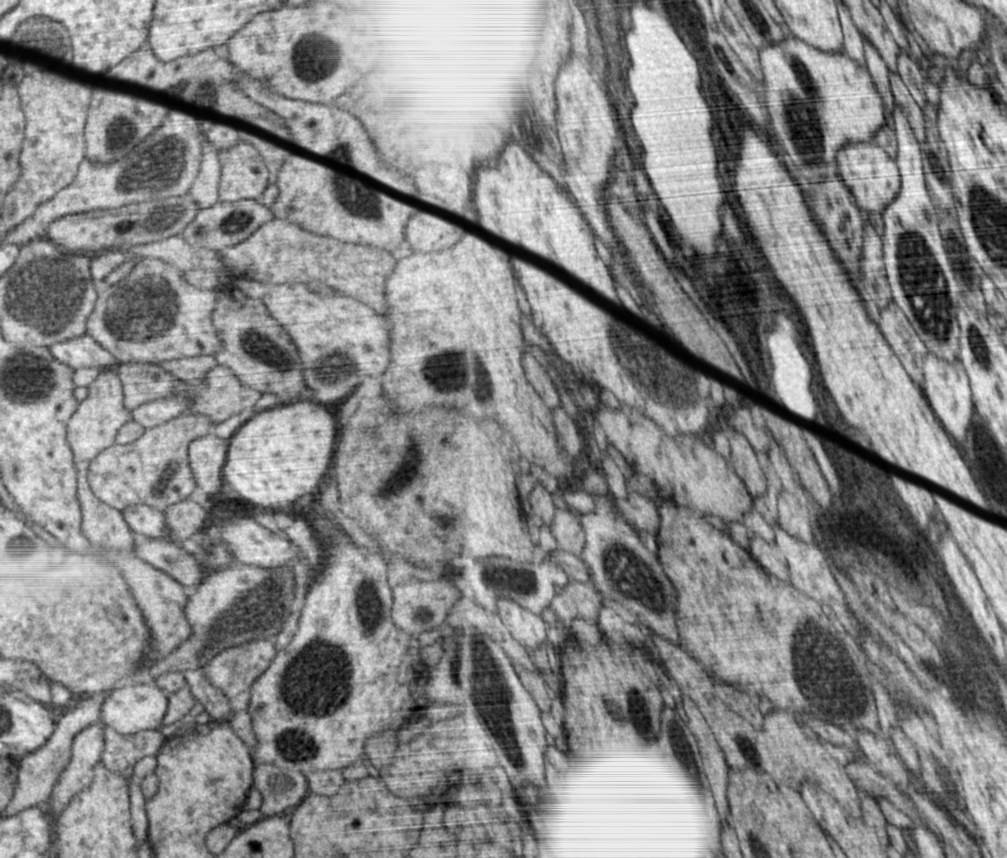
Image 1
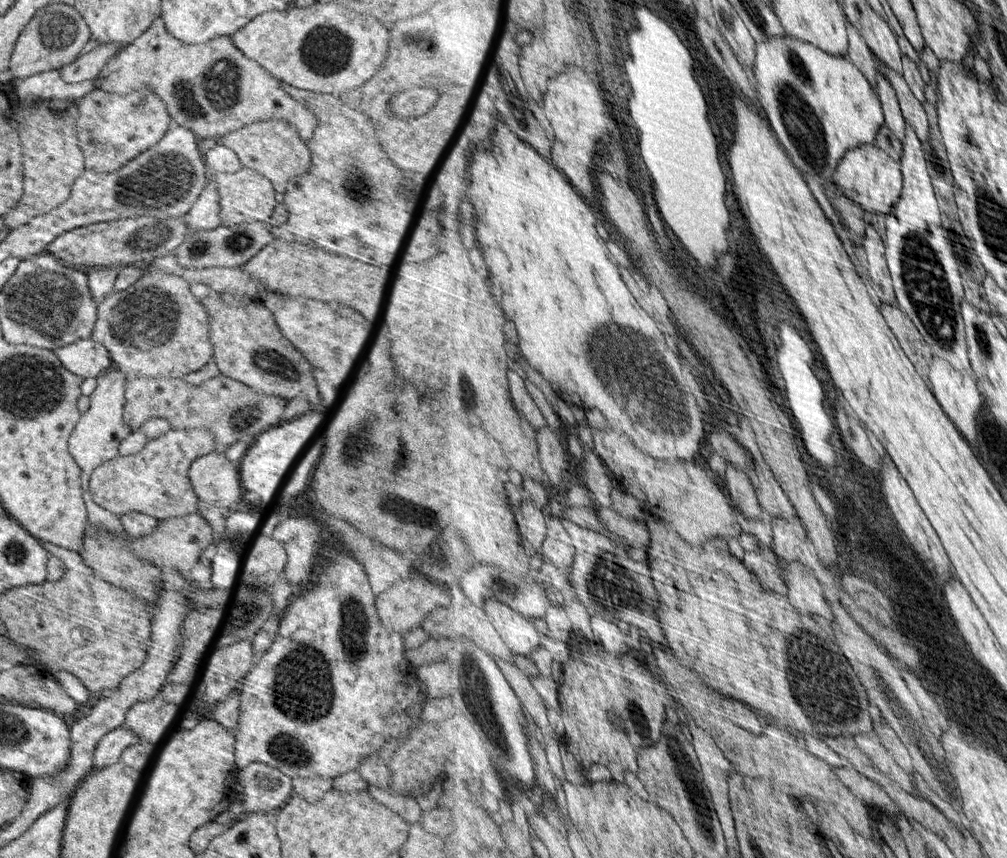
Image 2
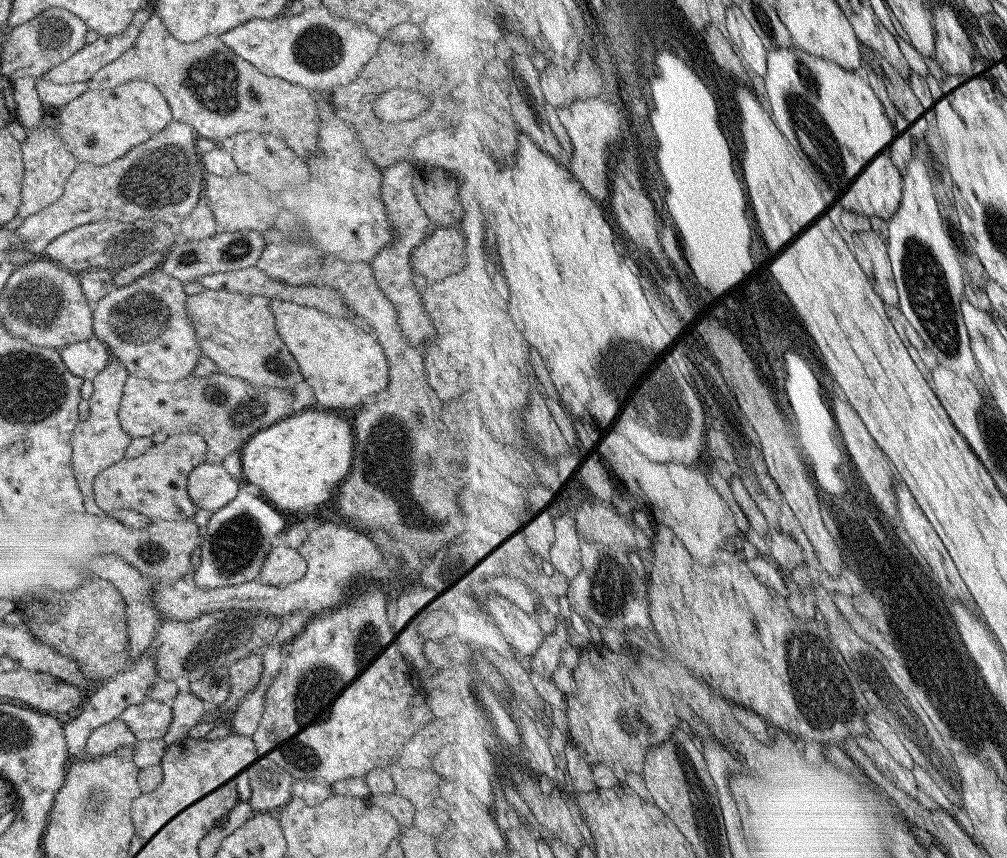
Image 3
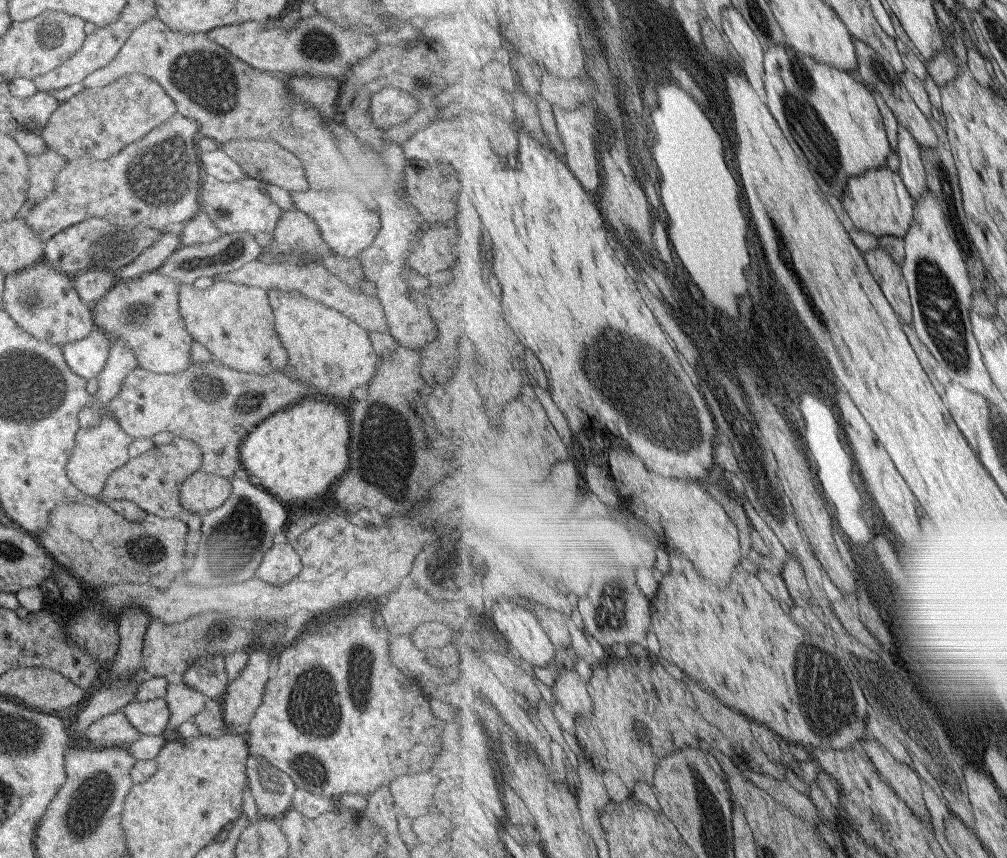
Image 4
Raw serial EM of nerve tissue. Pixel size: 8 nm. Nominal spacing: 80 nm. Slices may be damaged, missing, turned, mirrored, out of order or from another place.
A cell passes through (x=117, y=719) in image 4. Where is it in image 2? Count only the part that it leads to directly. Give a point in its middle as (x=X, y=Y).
(x=107, y=751)

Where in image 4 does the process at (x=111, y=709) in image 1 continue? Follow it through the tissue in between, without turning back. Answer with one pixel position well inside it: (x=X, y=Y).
(x=149, y=718)

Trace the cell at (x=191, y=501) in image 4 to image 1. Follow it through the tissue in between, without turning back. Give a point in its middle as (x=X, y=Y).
(x=206, y=456)

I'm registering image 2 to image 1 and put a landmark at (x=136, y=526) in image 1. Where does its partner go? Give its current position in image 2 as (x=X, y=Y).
(x=140, y=536)

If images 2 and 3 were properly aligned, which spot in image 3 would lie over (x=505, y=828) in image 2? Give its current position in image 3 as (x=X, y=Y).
(x=506, y=825)

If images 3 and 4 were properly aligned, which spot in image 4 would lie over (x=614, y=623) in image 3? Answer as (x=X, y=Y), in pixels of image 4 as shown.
(x=619, y=628)

